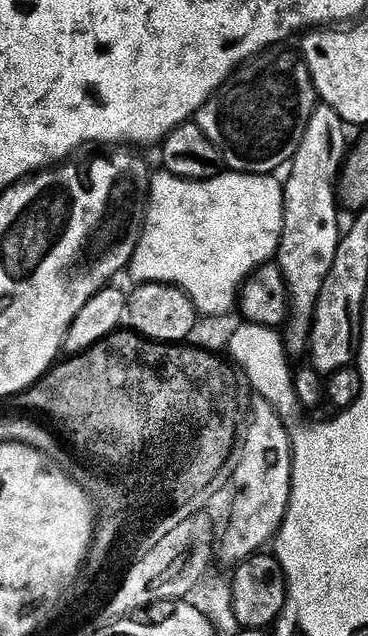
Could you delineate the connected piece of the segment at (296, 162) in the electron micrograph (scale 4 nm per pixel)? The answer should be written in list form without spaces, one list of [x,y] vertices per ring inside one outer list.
[[[317,105],[308,119],[308,127],[300,138],[300,147],[292,157],[284,182],[284,231],[280,237],[278,265],[287,286],[292,334],[296,338],[309,337],[318,296],[340,243],[342,225],[336,215],[336,192],[332,185],[340,174],[340,164],[346,160],[344,148],[348,138],[344,130],[346,123],[334,108]]]

